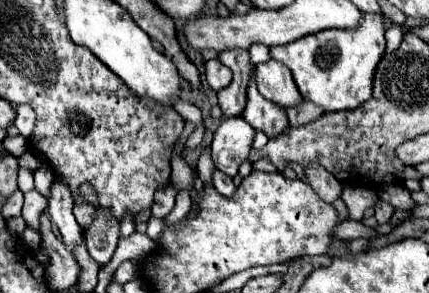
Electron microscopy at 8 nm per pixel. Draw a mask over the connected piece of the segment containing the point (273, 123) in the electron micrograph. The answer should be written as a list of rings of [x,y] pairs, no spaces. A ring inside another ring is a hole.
[[[251,81],[251,85],[249,85],[249,99],[247,99],[247,107],[243,111],[243,119],[255,131],[263,131],[269,139],[281,135],[287,129],[285,109],[275,103],[265,101],[257,91],[255,81]]]

